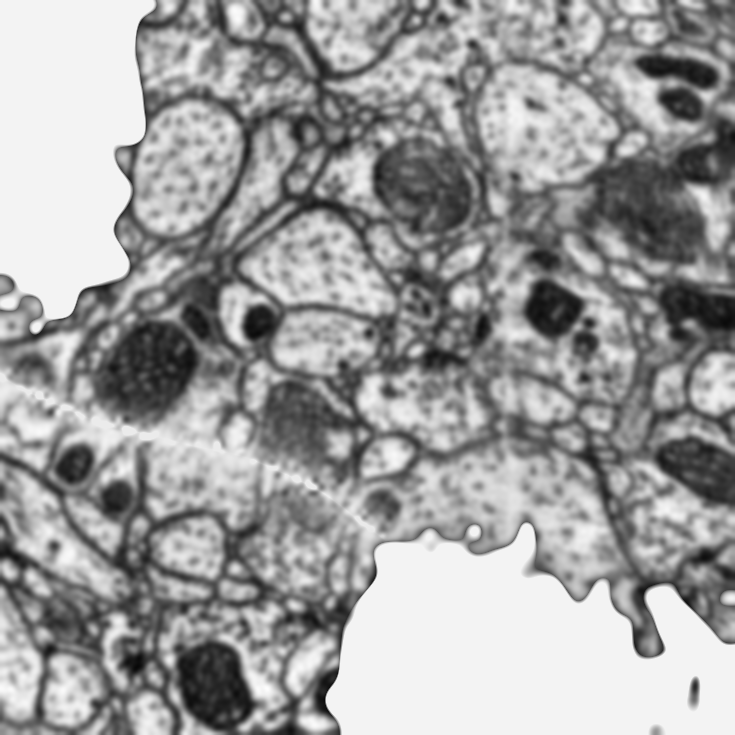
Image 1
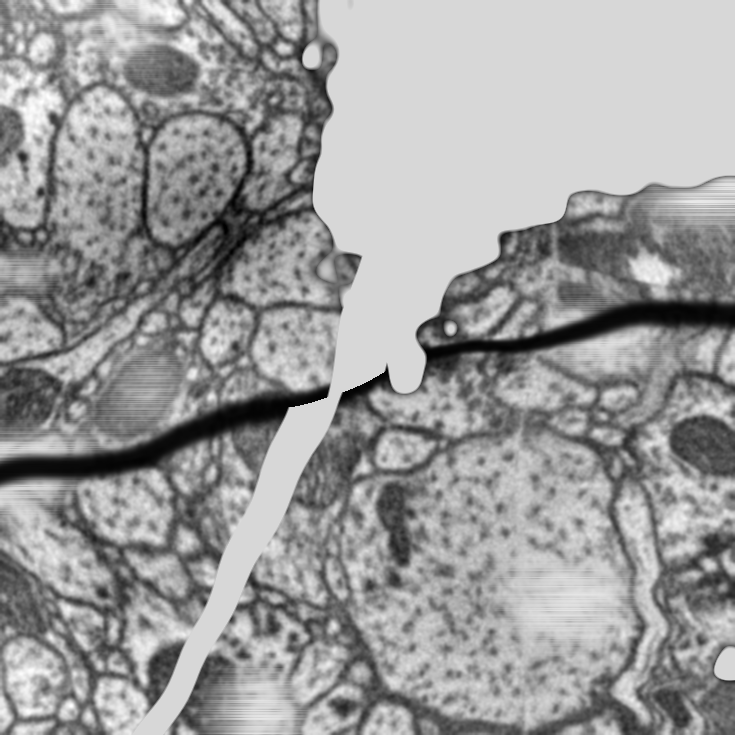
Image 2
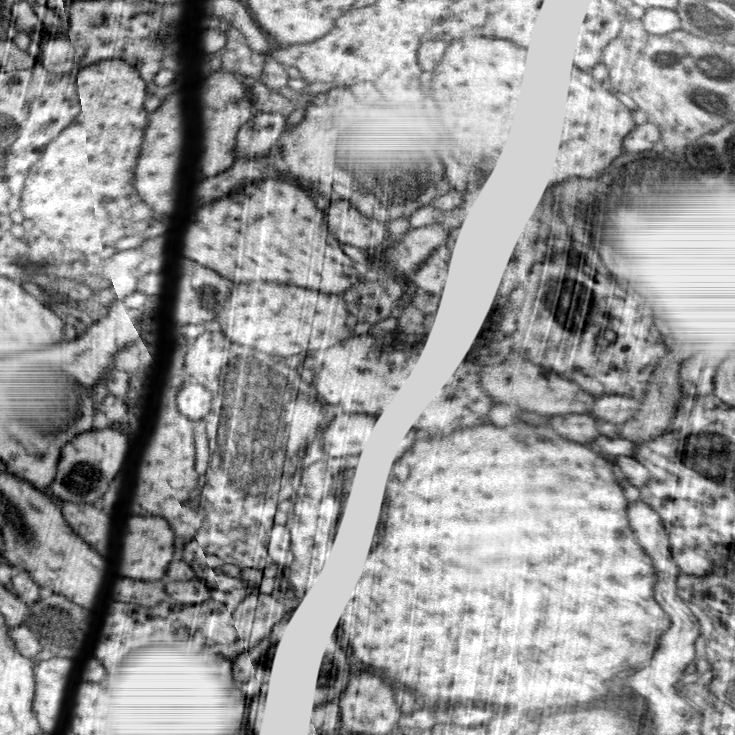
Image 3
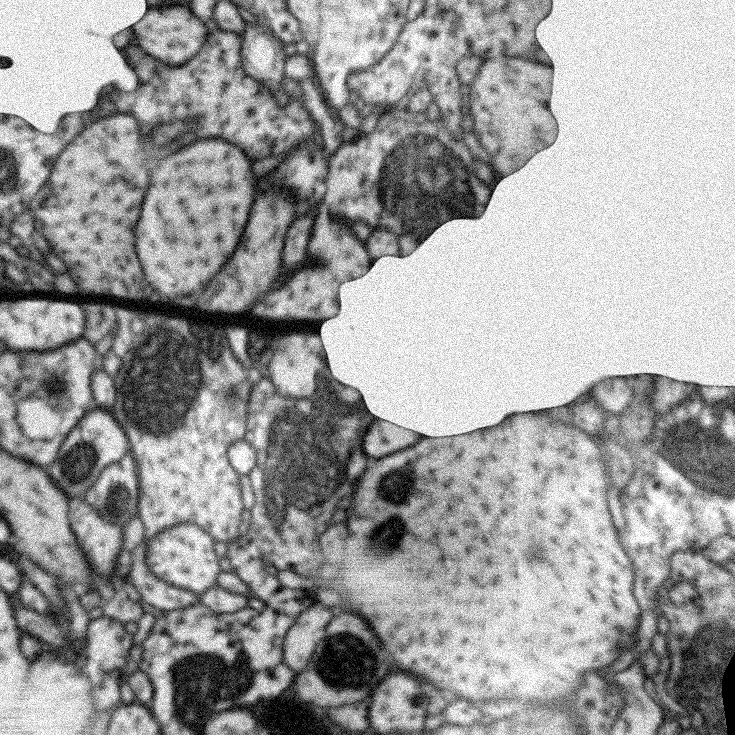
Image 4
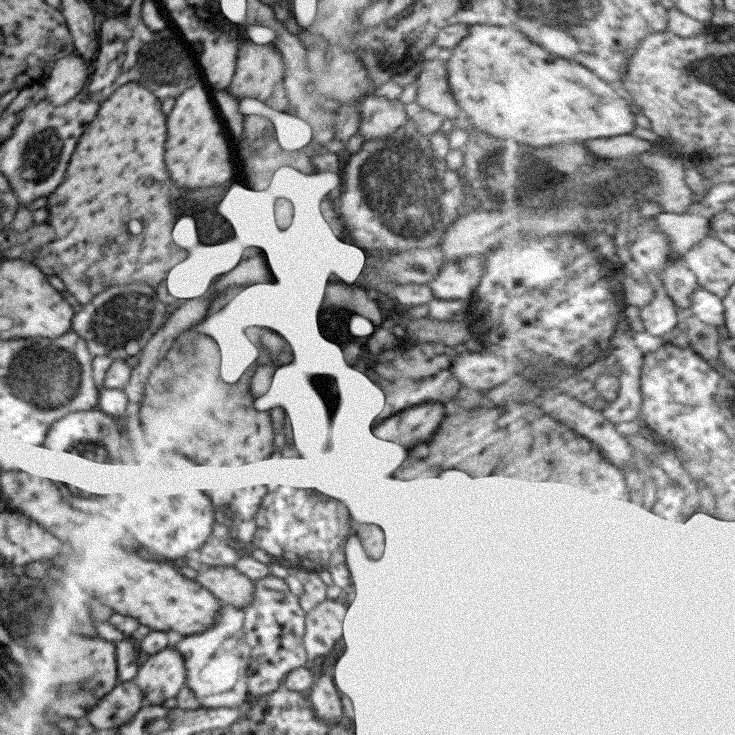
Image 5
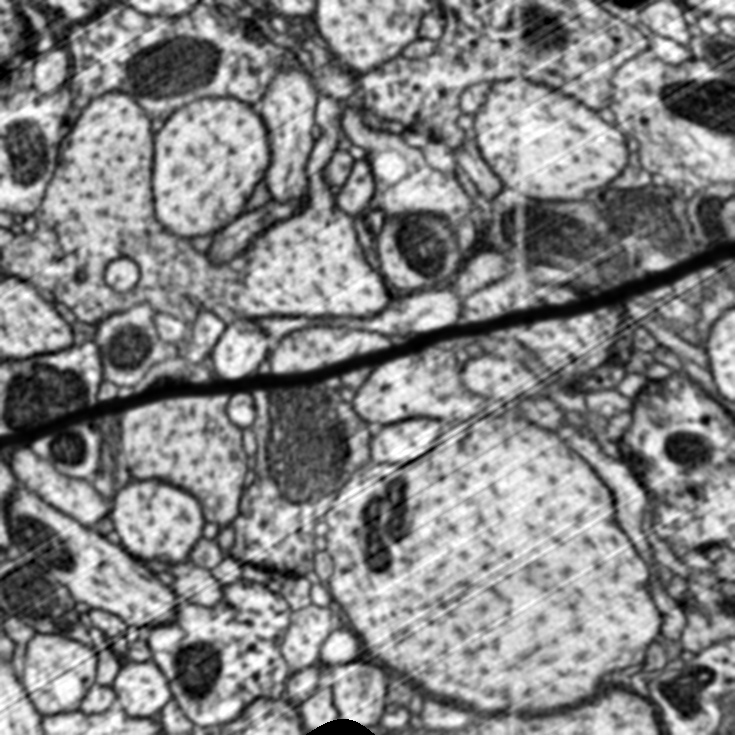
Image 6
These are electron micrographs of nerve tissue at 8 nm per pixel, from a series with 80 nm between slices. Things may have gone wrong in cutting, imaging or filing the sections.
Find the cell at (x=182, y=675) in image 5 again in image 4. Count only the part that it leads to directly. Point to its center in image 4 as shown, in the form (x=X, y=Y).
(x=132, y=731)

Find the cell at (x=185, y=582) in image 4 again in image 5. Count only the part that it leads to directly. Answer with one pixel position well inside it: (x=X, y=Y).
(x=166, y=512)

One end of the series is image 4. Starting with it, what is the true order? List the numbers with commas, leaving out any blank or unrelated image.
4, 1, 3, 2, 6, 5

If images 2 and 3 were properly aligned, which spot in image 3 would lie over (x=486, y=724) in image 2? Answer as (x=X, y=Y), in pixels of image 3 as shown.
(x=468, y=698)

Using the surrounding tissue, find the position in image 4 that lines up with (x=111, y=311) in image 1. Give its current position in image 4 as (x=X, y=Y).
(x=126, y=318)

